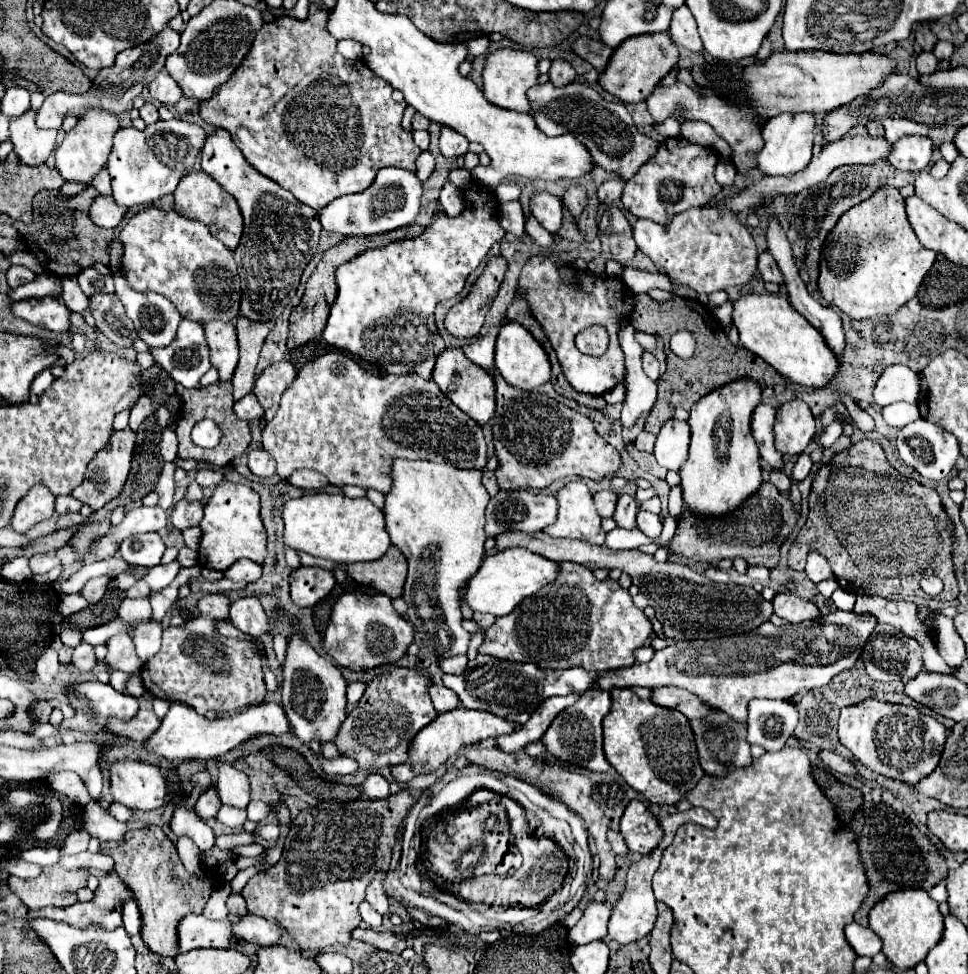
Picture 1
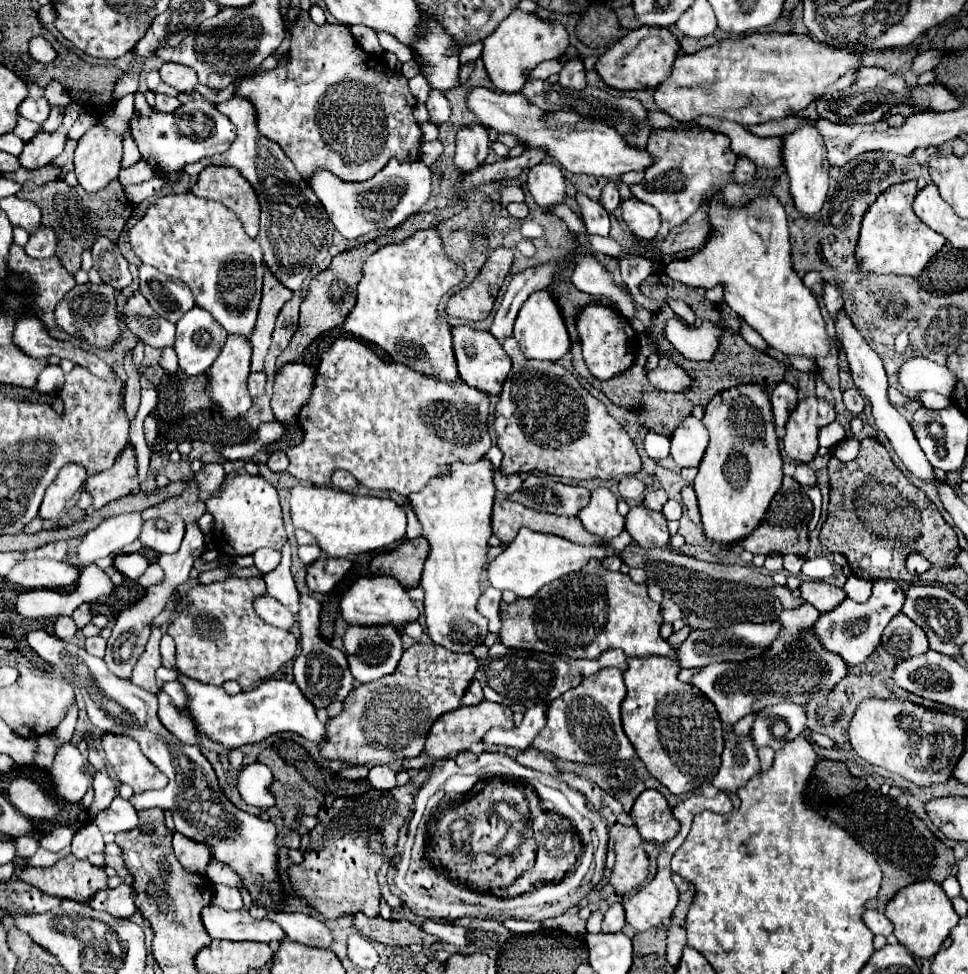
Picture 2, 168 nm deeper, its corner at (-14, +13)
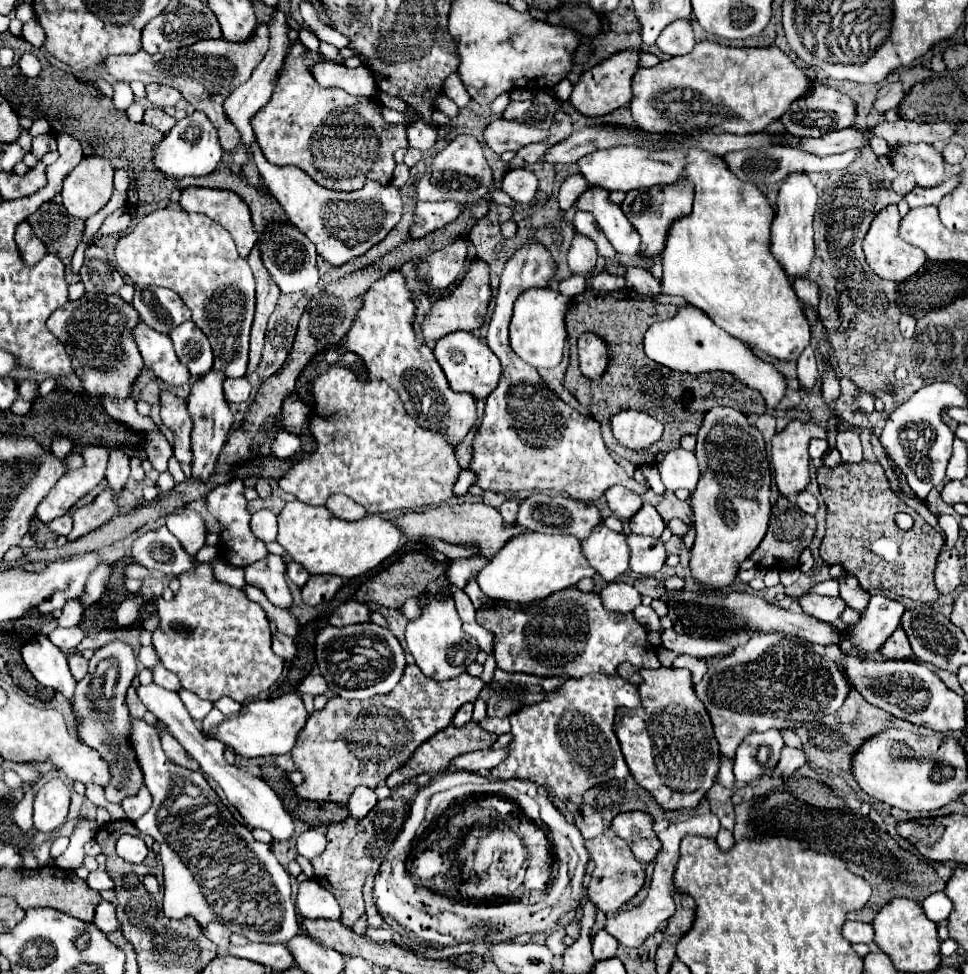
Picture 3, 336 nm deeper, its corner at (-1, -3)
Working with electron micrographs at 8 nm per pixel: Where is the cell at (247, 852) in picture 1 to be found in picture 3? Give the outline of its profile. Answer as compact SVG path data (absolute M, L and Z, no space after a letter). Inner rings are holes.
M308 828L306 832L302 832L302 834L298 836L296 848L298 848L298 852L300 852L304 858L312 860L314 856L318 856L318 854L326 848L326 838L324 838L324 832L314 830L314 828Z

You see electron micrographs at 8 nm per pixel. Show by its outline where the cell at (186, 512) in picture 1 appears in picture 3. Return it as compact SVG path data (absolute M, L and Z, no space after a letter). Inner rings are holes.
M212 370L206 376L200 376L192 384L190 396L186 400L190 418L194 422L194 428L192 428L192 452L194 452L192 478L194 480L208 480L214 474L214 466L218 462L220 450L222 450L222 446L232 430L232 424L234 424L234 414L230 412L230 406L224 398L224 388L222 388L224 378L226 378L224 372L216 372L216 370Z

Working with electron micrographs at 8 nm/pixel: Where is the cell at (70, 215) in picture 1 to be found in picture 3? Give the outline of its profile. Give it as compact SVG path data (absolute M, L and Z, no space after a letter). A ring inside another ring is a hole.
M44 202L34 214L26 218L34 234L46 244L48 252L56 254L66 266L66 282L72 284L70 262L76 246L84 236L84 220L78 220L66 212L62 204Z

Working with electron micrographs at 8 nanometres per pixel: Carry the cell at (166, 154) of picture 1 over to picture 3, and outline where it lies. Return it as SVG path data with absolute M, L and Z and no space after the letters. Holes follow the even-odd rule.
M192 112L184 120L176 122L174 128L154 146L154 166L170 176L170 178L184 178L184 176L206 176L216 170L222 160L222 146L216 134L216 128L206 120L206 114Z

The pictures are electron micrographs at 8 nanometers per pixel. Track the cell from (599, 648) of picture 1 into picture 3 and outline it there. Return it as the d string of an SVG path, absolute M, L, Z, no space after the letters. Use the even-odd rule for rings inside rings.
M576 586L566 588L540 600L538 604L526 606L522 610L512 610L506 606L488 606L476 610L476 622L484 626L494 636L494 658L498 668L506 672L526 672L536 676L570 676L584 678L586 674L616 674L616 666L630 662L636 668L660 668L656 650L646 642L644 626L634 618L634 614L610 612L602 606L600 594L580 592Z

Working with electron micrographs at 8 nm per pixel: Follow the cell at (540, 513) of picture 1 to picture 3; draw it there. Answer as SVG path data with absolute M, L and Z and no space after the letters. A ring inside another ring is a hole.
M532 494L524 500L520 500L520 510L518 510L518 518L516 522L532 532L542 532L542 534L562 534L562 536L576 536L580 540L584 540L594 524L600 522L600 514L596 510L594 504L586 504L586 502L578 502L574 498L566 498L566 496L546 496L546 494Z

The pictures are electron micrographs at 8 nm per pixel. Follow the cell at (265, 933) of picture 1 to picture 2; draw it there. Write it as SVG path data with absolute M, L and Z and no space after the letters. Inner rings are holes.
M277 912L271 916L273 922L281 924L285 930L287 938L305 946L313 948L325 948L329 950L335 942L331 930L327 924L319 918L313 918L309 914L299 914L299 912Z

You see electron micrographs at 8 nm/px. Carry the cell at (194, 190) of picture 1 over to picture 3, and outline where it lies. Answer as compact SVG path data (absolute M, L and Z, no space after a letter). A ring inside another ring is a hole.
M190 186L182 190L180 206L186 212L200 212L222 224L234 238L238 254L244 258L258 242L258 232L252 226L250 210L234 192Z

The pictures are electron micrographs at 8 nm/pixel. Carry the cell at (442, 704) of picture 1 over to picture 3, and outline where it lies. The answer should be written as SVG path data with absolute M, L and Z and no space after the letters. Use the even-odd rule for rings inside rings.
M464 704L462 708L458 708L452 724L454 724L454 726L464 726L464 724L468 724L468 722L472 720L472 708L474 708L474 704Z

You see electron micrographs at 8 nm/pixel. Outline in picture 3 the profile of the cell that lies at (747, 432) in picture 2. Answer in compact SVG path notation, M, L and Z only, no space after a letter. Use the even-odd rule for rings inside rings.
M712 408L706 412L702 426L698 430L696 442L696 458L700 464L700 480L696 490L690 496L692 506L692 522L696 528L696 540L692 546L692 578L702 582L704 588L716 590L728 586L736 580L738 566L754 552L754 548L762 542L762 536L768 528L770 518L770 464L766 458L766 444L762 432L750 424L748 416L734 408Z

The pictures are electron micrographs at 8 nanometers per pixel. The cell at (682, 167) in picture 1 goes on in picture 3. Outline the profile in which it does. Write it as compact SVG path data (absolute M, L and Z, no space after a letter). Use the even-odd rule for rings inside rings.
M678 180L674 184L662 184L662 186L650 186L650 188L638 188L626 194L620 208L626 214L626 218L632 222L632 226L638 230L638 234L642 236L640 252L646 252L652 256L664 250L670 226L682 216L690 214L692 196L694 196L694 184L688 180Z

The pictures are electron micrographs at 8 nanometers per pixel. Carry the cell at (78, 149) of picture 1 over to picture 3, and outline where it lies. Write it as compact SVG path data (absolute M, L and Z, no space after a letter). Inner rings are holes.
M100 156L84 158L66 178L62 188L62 204L76 218L90 218L112 196L114 168Z

